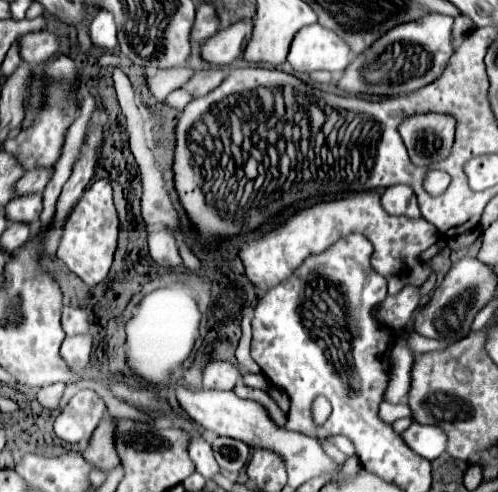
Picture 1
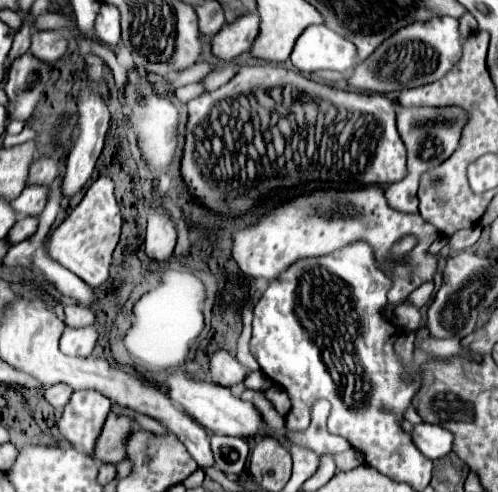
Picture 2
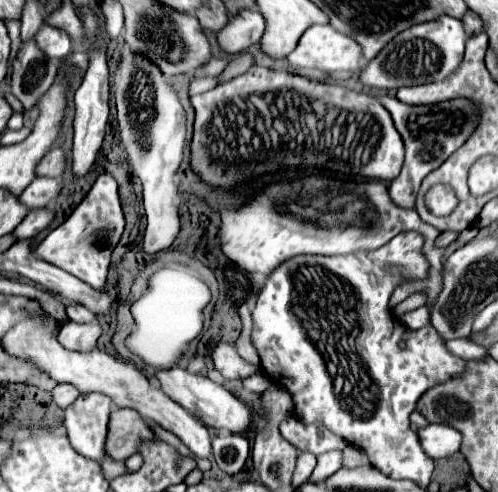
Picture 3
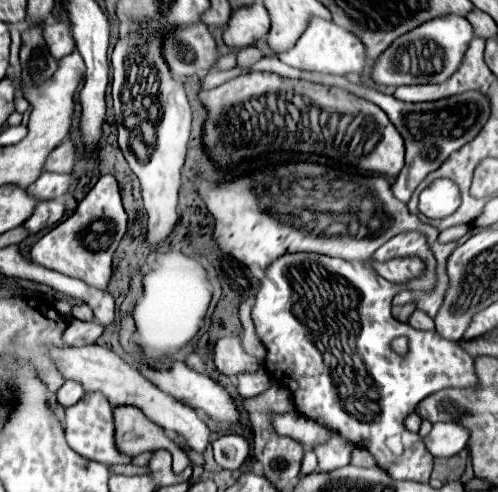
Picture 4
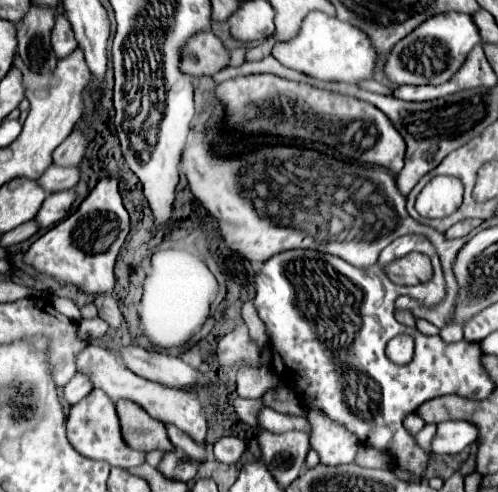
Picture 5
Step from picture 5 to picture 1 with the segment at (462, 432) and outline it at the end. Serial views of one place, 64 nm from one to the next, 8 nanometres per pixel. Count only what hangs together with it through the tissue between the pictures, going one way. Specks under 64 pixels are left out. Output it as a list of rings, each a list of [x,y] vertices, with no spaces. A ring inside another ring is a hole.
[[[412,422],[400,436],[404,438],[404,444],[412,448],[412,452],[424,456],[426,460],[434,460],[446,450],[446,436],[436,426],[422,426]]]

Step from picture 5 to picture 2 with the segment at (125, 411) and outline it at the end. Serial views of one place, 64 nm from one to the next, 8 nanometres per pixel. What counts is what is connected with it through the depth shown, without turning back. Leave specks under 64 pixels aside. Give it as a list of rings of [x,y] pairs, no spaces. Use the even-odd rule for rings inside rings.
[[[114,412],[108,414],[104,428],[96,442],[96,452],[92,452],[94,460],[100,460],[104,464],[118,464],[126,458],[124,442],[128,434],[132,432],[132,420],[126,416],[118,416]]]

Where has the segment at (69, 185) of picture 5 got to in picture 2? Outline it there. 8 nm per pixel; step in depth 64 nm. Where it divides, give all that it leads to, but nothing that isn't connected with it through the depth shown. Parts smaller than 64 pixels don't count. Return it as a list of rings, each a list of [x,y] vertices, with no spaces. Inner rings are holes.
[[[28,186],[16,200],[12,200],[12,208],[18,216],[38,216],[46,206],[46,198],[48,186]]]

